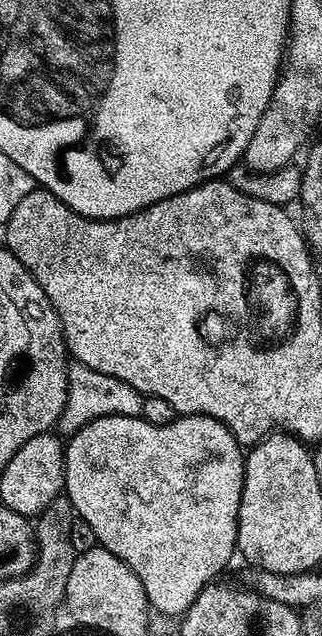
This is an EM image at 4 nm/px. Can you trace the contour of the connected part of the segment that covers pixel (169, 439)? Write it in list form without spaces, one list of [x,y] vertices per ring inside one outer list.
[[[106,415],[100,419],[94,419],[91,423],[87,423],[82,427],[80,431],[74,432],[70,436],[71,440],[66,440],[65,443],[65,495],[70,499],[71,504],[75,506],[75,513],[78,518],[83,519],[93,529],[98,546],[104,547],[106,551],[111,551],[121,561],[125,561],[125,565],[129,565],[129,569],[133,569],[133,573],[136,577],[142,581],[143,588],[147,594],[148,604],[152,608],[155,607],[163,615],[176,615],[176,617],[182,617],[186,615],[187,610],[193,605],[193,601],[199,596],[200,591],[204,587],[208,586],[212,582],[211,579],[227,562],[231,559],[231,554],[236,554],[237,540],[239,537],[239,506],[241,505],[241,493],[243,492],[243,468],[245,466],[245,451],[239,442],[236,441],[234,435],[232,435],[230,429],[224,425],[224,423],[218,423],[215,419],[210,419],[208,415],[179,415],[171,420],[170,423],[147,423],[141,417],[133,415]]]

